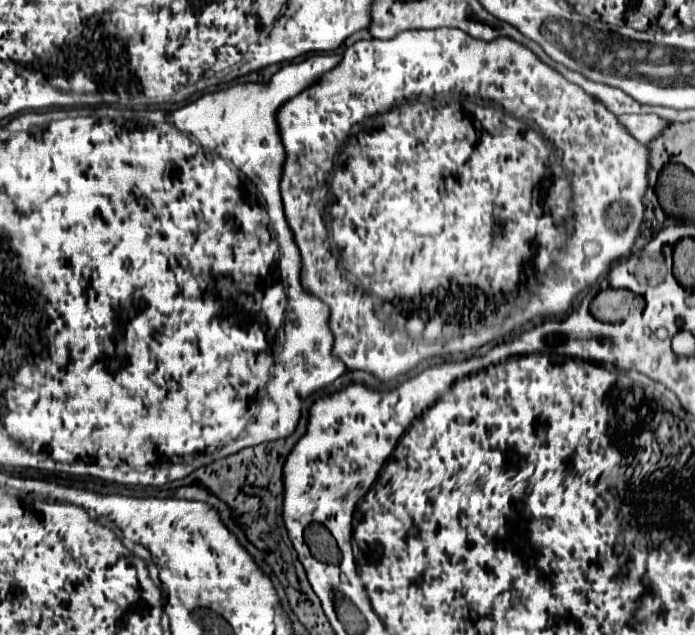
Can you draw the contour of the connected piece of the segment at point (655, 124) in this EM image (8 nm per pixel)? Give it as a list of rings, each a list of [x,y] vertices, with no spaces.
[[[622,115],[620,119],[624,119],[624,125],[628,127],[628,131],[632,131],[632,135],[636,135],[636,139],[640,139],[640,143],[650,143],[652,139],[656,139],[668,125],[670,121],[658,117],[658,115]]]

